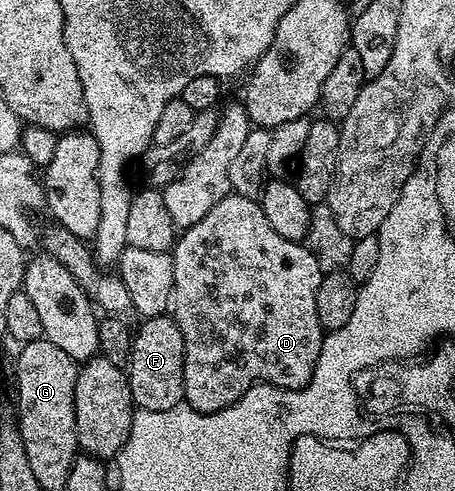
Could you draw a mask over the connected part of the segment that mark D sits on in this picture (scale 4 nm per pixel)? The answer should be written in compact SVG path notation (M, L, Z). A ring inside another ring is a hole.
M234 193L227 195L197 225L186 228L176 238L171 251L173 261L173 318L176 325L181 329L185 341L185 357L183 358L183 397L186 406L197 409L202 415L205 413L217 413L229 405L233 405L240 397L255 386L257 383L272 383L275 387L284 387L286 391L295 391L313 377L313 369L317 365L317 357L321 353L323 336L325 334L321 321L317 317L317 289L321 285L325 272L319 268L317 257L313 257L310 247L302 242L294 243L281 233L276 233L273 225L265 221L265 213L262 206L255 199L241 197Z

